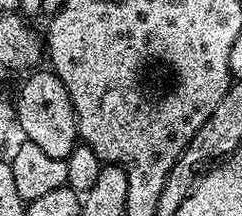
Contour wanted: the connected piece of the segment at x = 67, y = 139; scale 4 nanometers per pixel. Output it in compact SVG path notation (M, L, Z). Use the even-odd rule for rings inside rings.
M34 71L29 74L30 77L22 85L22 90L16 96L16 125L20 130L22 129L22 137L27 141L36 143L36 147L40 147L40 151L44 151L53 157L61 157L65 159L69 155L74 146L79 144L80 138L78 136L78 120L74 114L72 107L72 99L68 95L68 91L64 87L61 79L52 71L45 71L46 73L38 73L42 71Z

